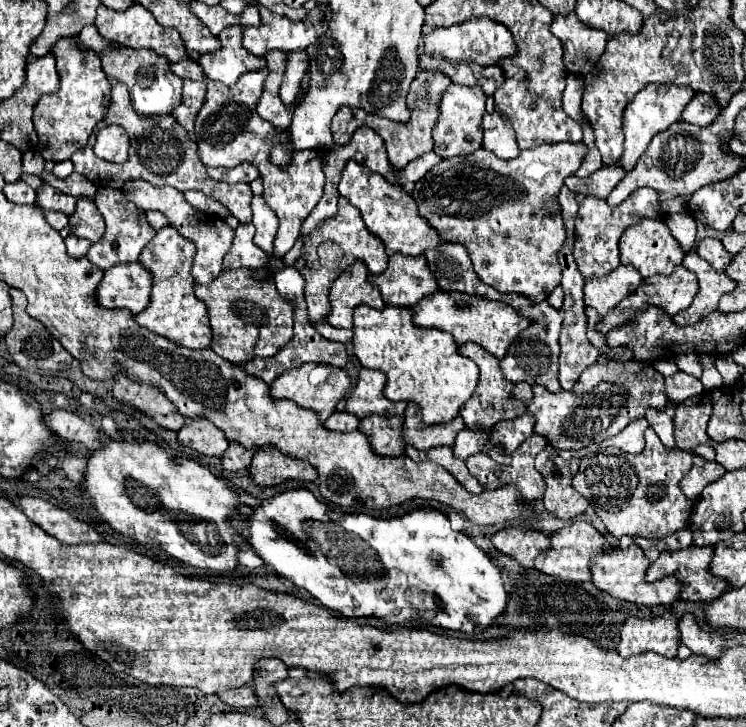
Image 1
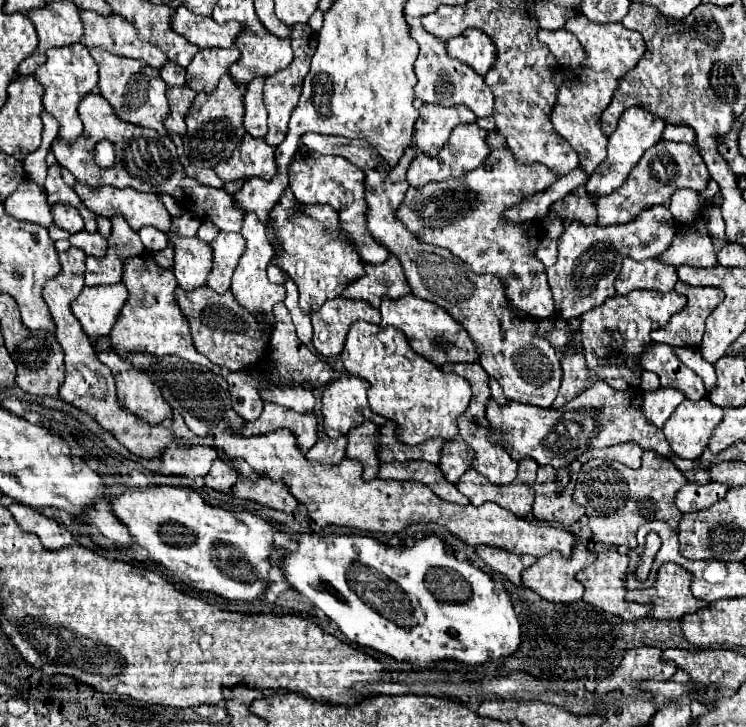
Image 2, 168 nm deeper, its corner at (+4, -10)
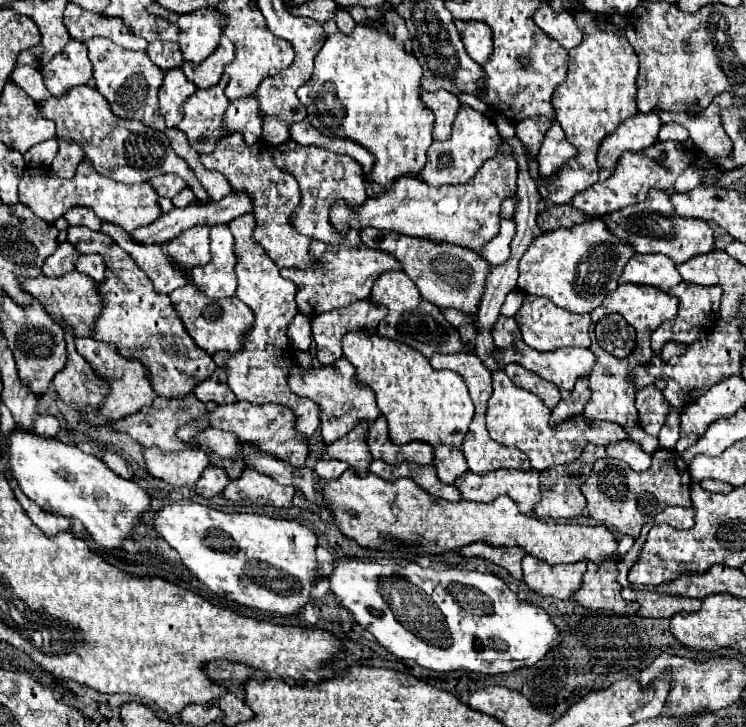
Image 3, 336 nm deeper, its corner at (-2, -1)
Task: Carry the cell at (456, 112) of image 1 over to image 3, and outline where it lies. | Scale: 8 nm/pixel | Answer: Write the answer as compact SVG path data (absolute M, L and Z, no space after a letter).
M422 91L422 103L434 113L434 131L432 131L434 139L444 141L446 137L450 137L454 115L458 113L460 107L458 97L446 91L438 91L438 93Z

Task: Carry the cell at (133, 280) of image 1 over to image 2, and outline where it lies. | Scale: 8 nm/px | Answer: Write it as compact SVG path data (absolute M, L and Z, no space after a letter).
M118 284L108 286L84 286L80 296L72 302L72 312L80 320L84 332L92 338L110 334L124 302L128 300L128 288Z

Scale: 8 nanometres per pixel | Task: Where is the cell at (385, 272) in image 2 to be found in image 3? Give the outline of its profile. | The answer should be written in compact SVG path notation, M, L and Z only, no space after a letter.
M312 241L310 257L312 257L312 267L308 269L294 269L294 267L282 269L282 277L296 283L296 305L300 313L306 315L308 319L314 319L316 315L338 307L346 307L354 301L368 299L374 281L384 271L402 269L402 265L398 265L398 261L388 253L370 249L366 245L352 247L346 243L328 245L322 241Z

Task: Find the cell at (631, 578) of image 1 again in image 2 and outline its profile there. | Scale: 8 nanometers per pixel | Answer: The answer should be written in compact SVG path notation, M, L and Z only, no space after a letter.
M616 548L604 550L600 554L596 554L596 562L590 564L588 568L580 570L578 580L584 584L584 600L604 612L616 614L624 620L636 620L636 618L644 618L652 606L648 604L634 604L626 600L626 574L628 574L628 556L618 554Z

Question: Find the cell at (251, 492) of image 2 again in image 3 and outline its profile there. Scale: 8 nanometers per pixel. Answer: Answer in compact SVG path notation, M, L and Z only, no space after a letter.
M246 469L240 479L234 479L224 489L224 499L228 501L254 501L272 507L290 507L294 497L292 485L280 485L272 477L258 473L256 469Z

